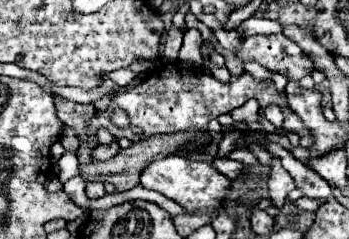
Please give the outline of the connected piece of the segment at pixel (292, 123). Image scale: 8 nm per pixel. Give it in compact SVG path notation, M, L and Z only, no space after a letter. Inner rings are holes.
M282 108L282 114L284 114L284 128L286 130L296 132L302 140L310 138L310 130L302 124L302 120L296 116L296 112L292 108Z

